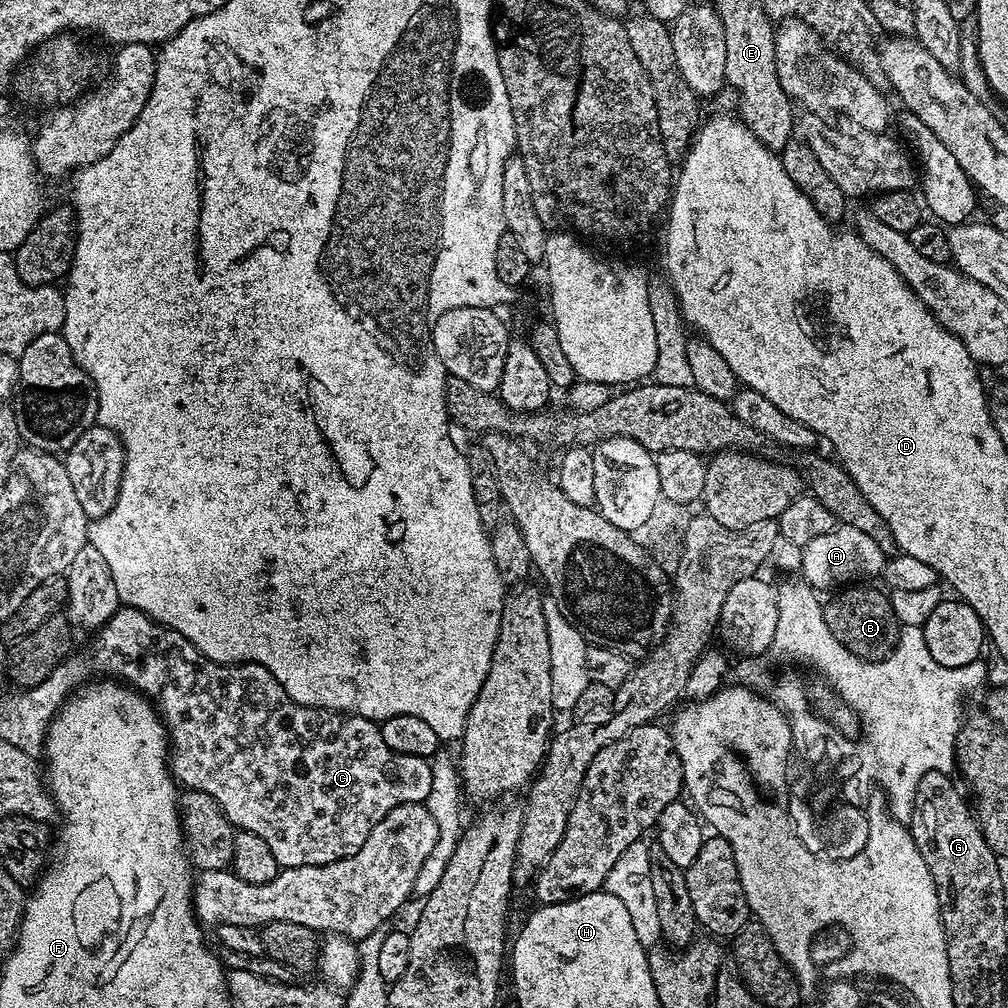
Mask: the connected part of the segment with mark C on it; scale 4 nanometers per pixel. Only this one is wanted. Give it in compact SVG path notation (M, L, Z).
M121 606L117 608L115 614L111 616L108 621L98 630L96 641L92 644L92 664L100 671L100 674L107 674L112 678L119 678L123 683L133 687L137 692L143 692L149 700L153 701L167 727L168 735L170 737L170 767L181 785L184 784L188 790L195 790L197 792L205 792L210 794L210 798L214 798L220 803L220 808L223 809L228 821L232 823L237 829L245 832L253 832L258 834L258 838L262 838L266 842L266 846L270 846L270 850L274 850L274 858L280 863L281 868L297 868L298 866L322 866L329 864L335 860L341 860L347 856L353 856L359 848L364 845L366 838L370 838L370 830L374 830L374 826L378 822L382 822L382 818L386 818L386 814L390 814L390 810L394 810L403 804L424 804L430 794L430 778L432 777L432 765L425 757L411 756L410 754L398 754L394 750L390 750L390 746L386 746L386 742L382 742L382 734L380 733L379 723L375 720L367 720L361 716L354 716L350 712L333 712L331 708L307 708L298 702L294 702L294 698L290 698L290 694L286 694L284 685L278 682L278 678L274 678L274 674L270 674L270 670L266 670L260 664L227 664L217 663L217 661L206 658L196 648L196 645L190 643L186 638L182 638L182 634L178 634L174 629L166 627L165 624L158 624L155 620L150 619L148 615L137 608L130 608Z

